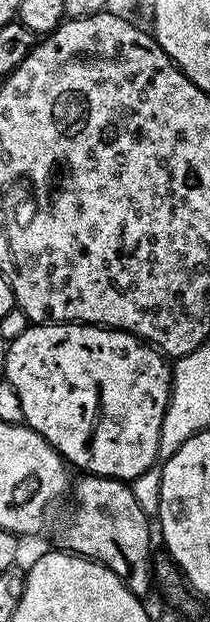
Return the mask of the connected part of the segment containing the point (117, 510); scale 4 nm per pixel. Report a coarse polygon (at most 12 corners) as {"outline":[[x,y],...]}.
{"outline":[[74,480],[54,546],[153,591],[152,520],[124,480]]}

